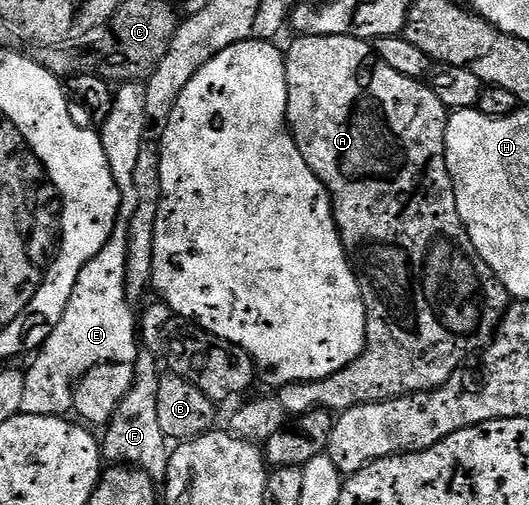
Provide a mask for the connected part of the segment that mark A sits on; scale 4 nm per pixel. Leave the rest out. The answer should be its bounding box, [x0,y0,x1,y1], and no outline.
[278,36,510,418]

